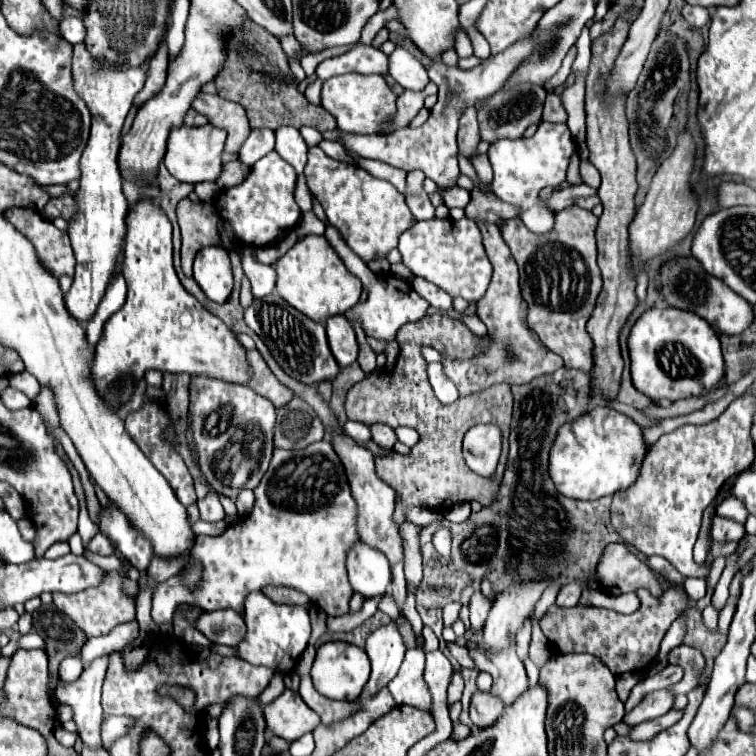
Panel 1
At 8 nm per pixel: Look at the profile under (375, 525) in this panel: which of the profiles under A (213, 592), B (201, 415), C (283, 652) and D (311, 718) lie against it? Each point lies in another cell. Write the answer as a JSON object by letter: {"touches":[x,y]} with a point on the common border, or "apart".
{"A":{"touches":[348,485]},"B":"apart","C":"apart","D":"apart"}

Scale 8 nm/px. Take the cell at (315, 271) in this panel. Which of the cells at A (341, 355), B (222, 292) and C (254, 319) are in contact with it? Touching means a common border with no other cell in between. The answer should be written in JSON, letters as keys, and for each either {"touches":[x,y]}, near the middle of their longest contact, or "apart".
{"A":{"touches":[332,316]},"B":"apart","C":{"touches":[297,309]}}

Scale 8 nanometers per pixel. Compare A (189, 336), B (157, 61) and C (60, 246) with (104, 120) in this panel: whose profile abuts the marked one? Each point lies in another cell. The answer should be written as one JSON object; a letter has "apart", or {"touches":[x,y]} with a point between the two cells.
{"A":{"touches":[126,229]},"B":{"touches":[143,85]},"C":{"touches":[72,251]}}

